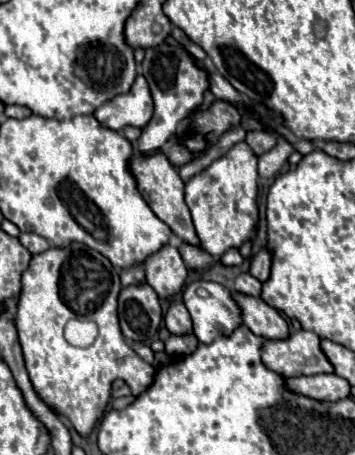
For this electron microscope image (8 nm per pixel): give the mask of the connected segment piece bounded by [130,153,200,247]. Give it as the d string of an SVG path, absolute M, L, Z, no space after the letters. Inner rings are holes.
M134 153L132 161L130 161L130 169L132 169L134 177L136 177L136 183L138 183L138 189L140 189L142 197L144 197L144 201L154 211L154 215L158 219L162 219L178 239L182 239L184 243L200 247L200 239L196 237L196 229L192 225L188 205L184 203L184 183L180 181L178 171L170 165L168 157L164 153L158 153L154 157L140 157L140 155Z

